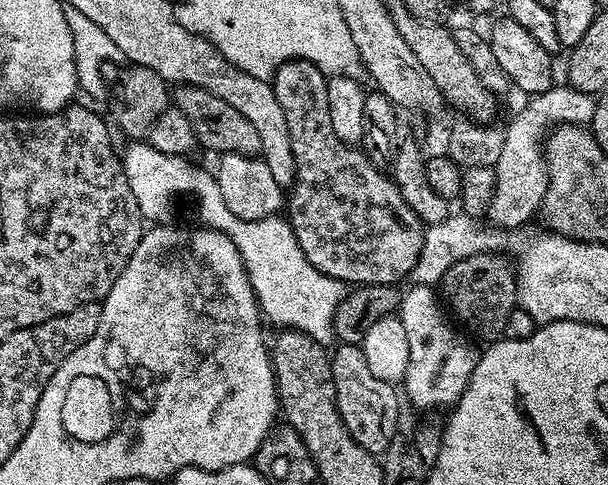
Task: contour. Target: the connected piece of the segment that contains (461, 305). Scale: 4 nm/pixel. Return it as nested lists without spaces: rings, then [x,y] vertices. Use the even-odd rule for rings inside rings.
[[[481,252],[454,264],[454,268],[446,272],[442,289],[442,298],[447,309],[454,318],[456,313],[455,321],[461,327],[469,326],[478,337],[488,338],[484,340],[499,339],[504,333],[506,316],[510,316],[510,312],[518,306],[515,269],[510,262],[508,266],[504,256],[496,252]]]

